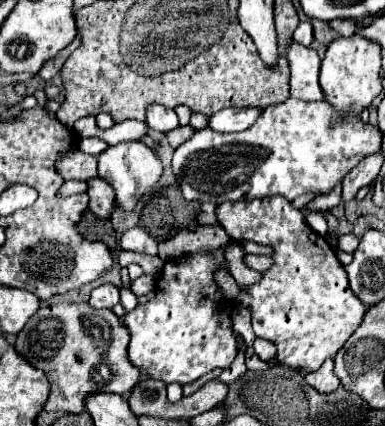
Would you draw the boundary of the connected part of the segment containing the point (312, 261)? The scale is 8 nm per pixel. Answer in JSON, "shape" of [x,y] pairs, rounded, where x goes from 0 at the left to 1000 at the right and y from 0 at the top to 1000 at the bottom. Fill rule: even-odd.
{"shape":[[[678,465],[673,474],[584,474],[564,488],[564,507],[584,545],[616,568],[668,568],[678,577],[709,582],[709,624],[678,638],[678,657],[642,671],[610,700],[616,718],[636,718],[657,742],[657,775],[668,793],[688,793],[719,812],[719,840],[740,859],[766,859],[766,869],[818,873],[839,859],[849,840],[865,840],[912,784],[938,765],[953,732],[948,714],[906,676],[906,653],[896,624],[881,615],[860,573],[818,549],[797,521],[787,493],[766,493],[740,465]]]}

